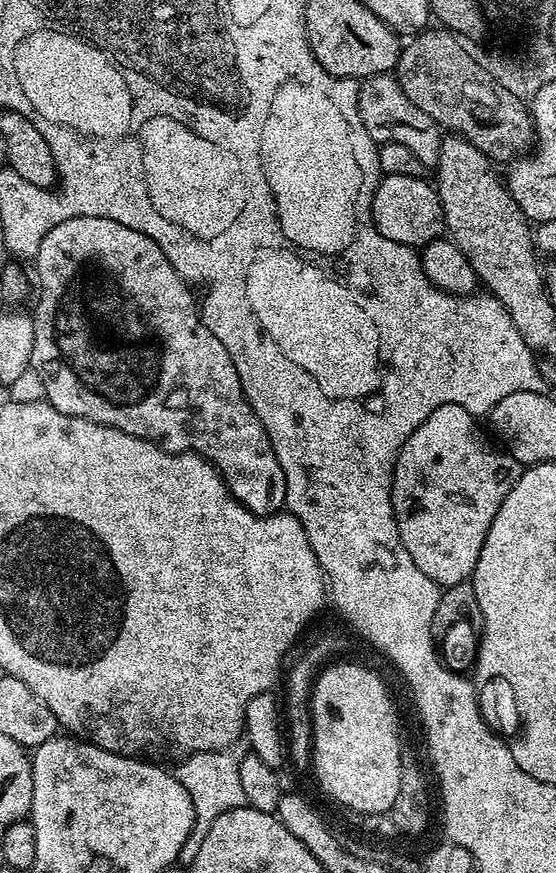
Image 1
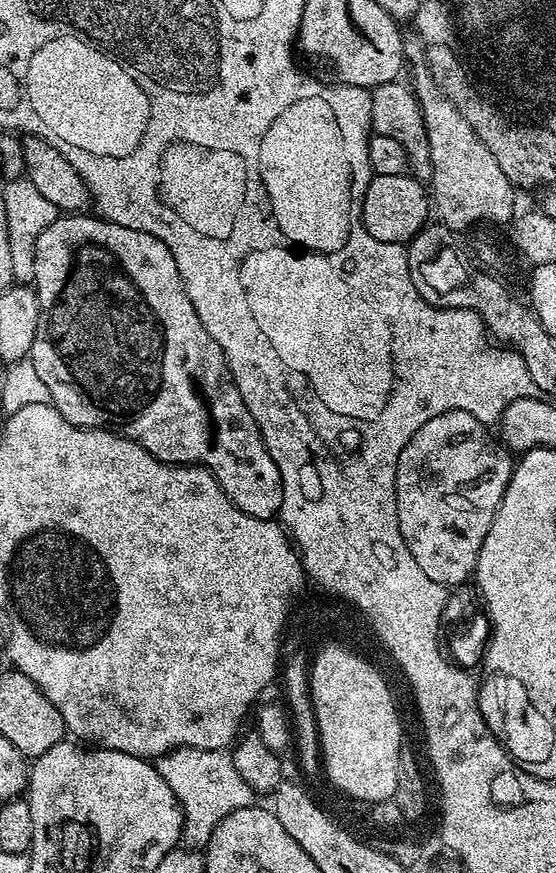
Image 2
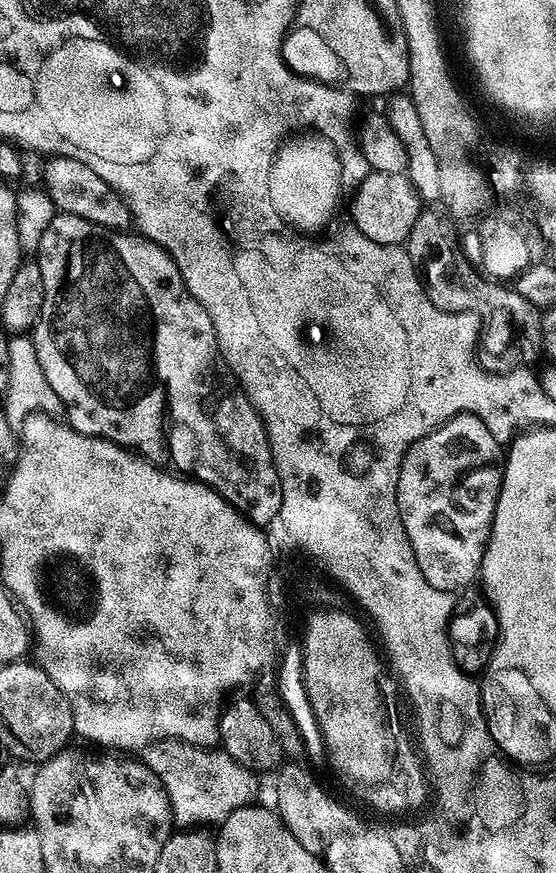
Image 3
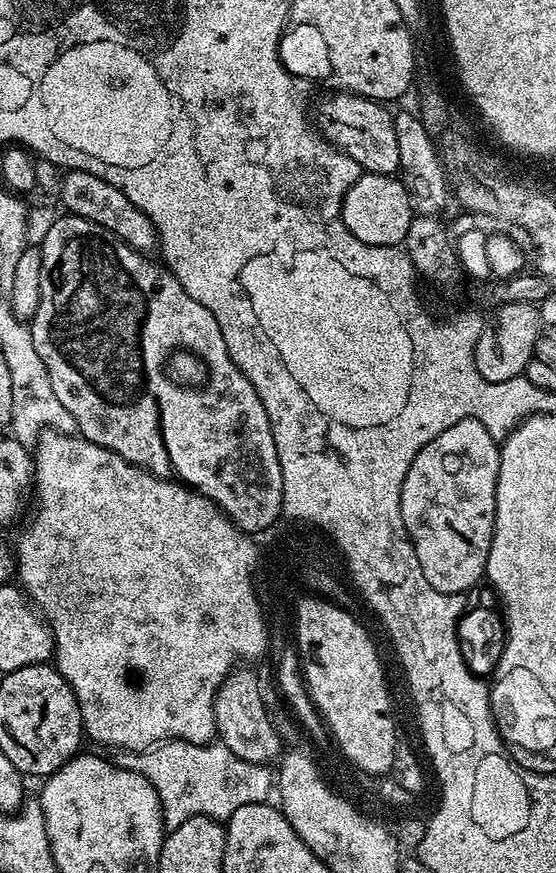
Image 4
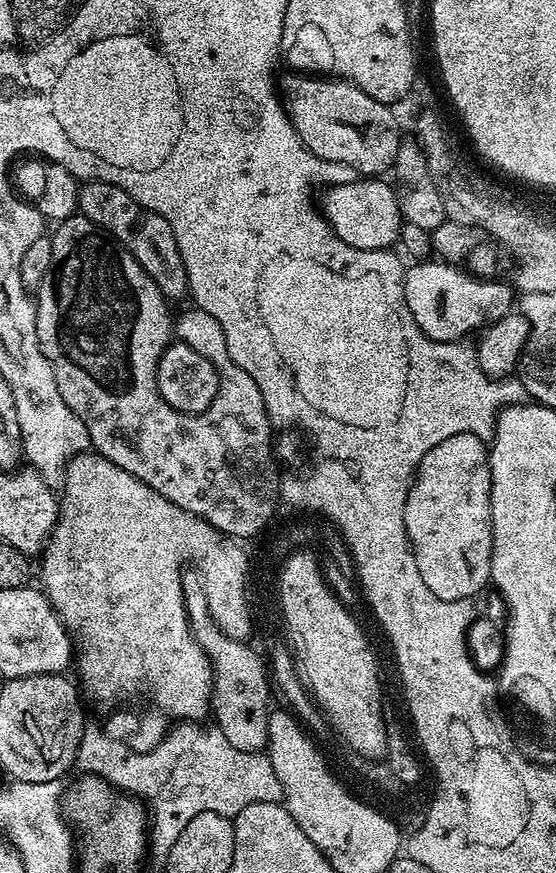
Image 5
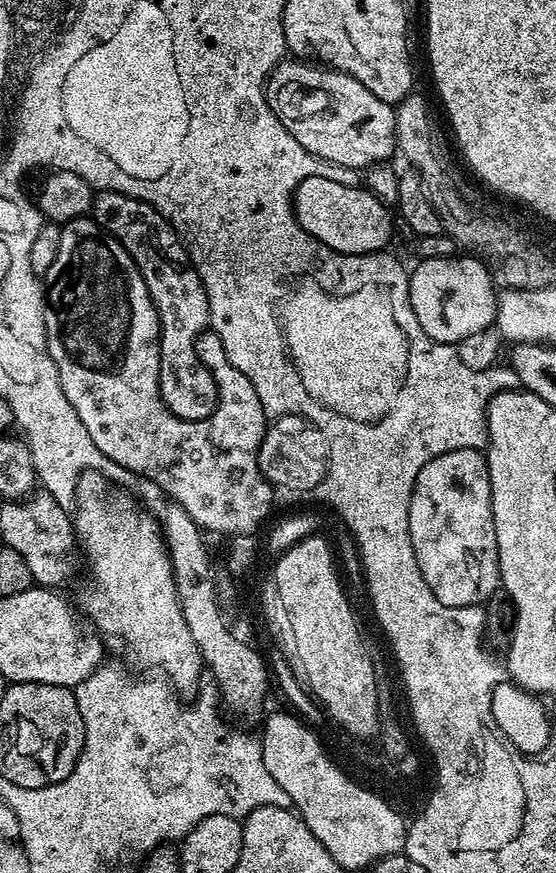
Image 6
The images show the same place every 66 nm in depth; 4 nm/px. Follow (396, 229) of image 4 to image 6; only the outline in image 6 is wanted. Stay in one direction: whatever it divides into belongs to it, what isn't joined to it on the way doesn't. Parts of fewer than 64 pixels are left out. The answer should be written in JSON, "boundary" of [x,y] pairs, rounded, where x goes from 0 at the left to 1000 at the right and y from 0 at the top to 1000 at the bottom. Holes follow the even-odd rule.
{"boundary":[[[559,202],[543,207],[529,221],[532,254],[588,284],[615,291],[656,293],[696,285],[705,270],[700,235],[655,213],[594,208],[594,204]]]}

